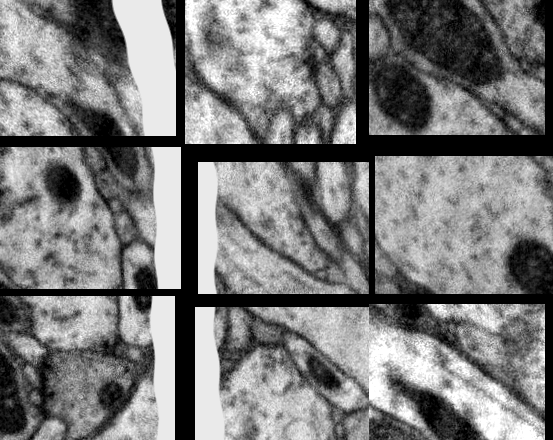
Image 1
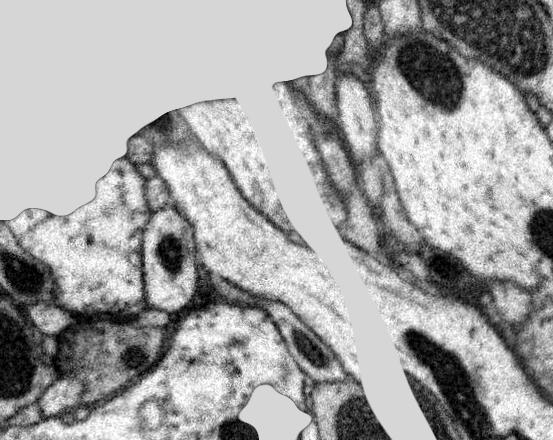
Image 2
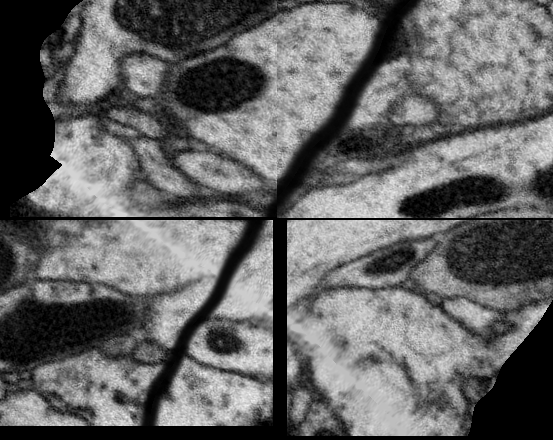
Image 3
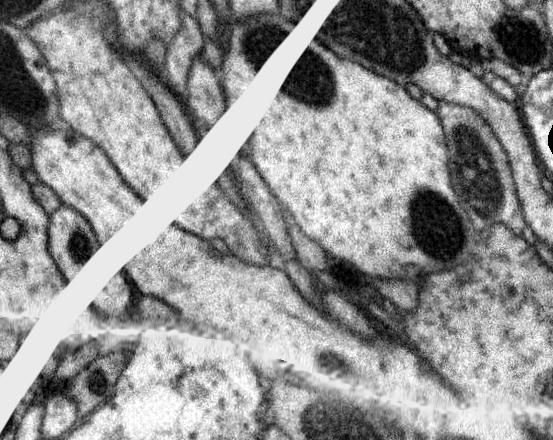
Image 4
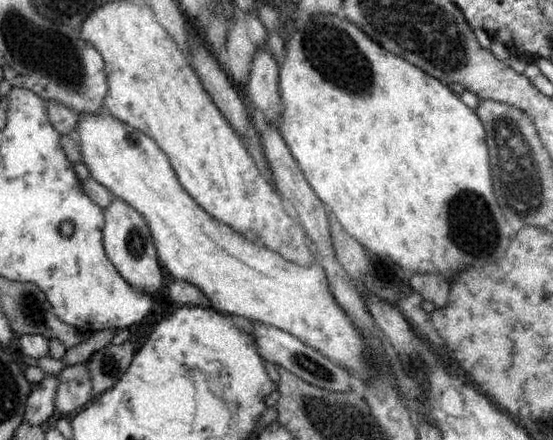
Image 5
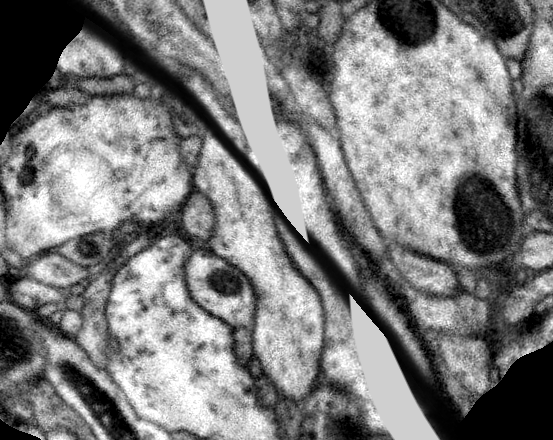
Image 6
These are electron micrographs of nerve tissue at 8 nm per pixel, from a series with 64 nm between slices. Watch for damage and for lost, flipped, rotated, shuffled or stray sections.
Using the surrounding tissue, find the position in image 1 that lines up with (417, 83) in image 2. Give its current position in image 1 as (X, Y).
(380, 98)

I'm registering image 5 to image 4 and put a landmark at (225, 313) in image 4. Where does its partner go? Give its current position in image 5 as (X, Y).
(260, 306)

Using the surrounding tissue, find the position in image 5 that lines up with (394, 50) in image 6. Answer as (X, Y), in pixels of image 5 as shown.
(428, 209)

